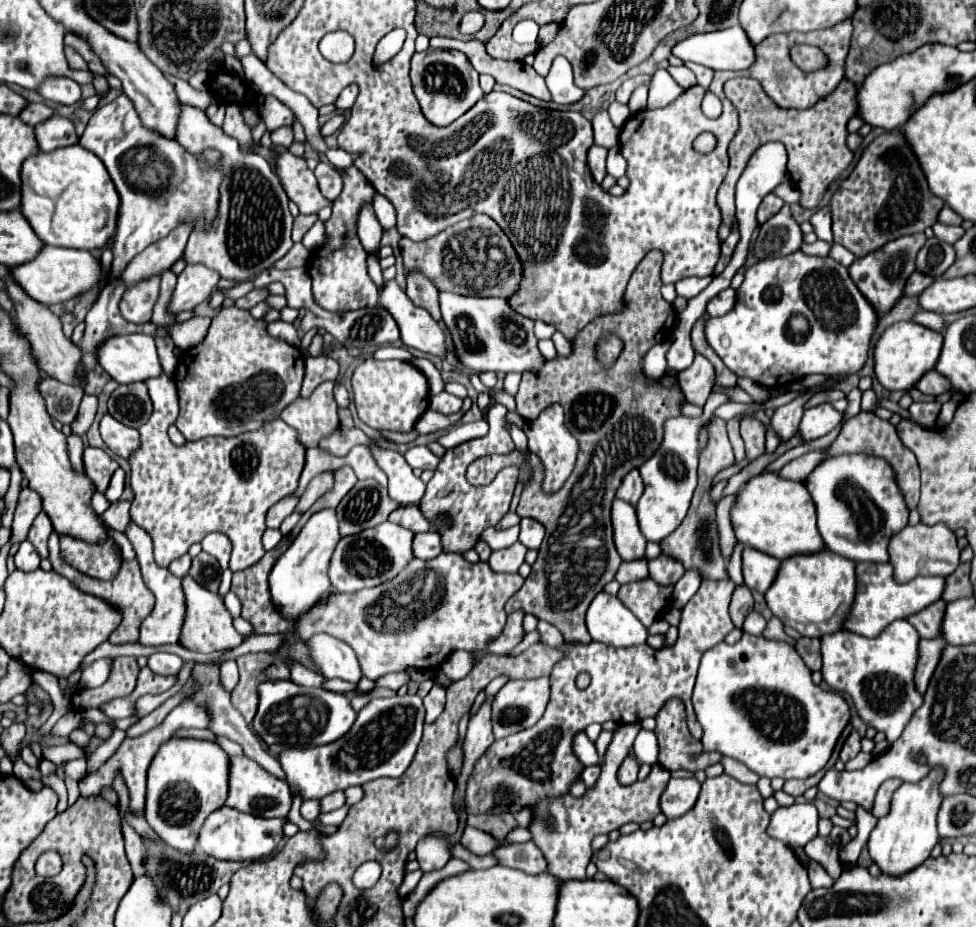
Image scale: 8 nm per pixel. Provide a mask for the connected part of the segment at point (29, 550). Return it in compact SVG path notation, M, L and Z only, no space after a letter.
M23 541L19 551L15 553L15 567L21 571L35 571L39 567L39 561L41 557L33 549L33 545L29 541Z

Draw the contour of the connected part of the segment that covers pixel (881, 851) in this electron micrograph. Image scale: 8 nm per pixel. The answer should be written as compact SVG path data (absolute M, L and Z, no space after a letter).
M933 769L921 783L903 783L891 801L891 813L883 819L879 819L877 827L871 831L867 847L869 847L869 857L873 863L879 865L881 873L897 877L905 875L907 871L919 867L933 851L933 847L939 843L939 833L937 833L937 809L943 801L939 795L939 781L943 779L941 769Z

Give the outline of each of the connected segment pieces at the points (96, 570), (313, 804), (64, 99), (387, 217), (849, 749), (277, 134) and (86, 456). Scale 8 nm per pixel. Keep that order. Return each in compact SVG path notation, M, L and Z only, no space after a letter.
M61 535L59 541L63 559L77 571L101 581L117 577L123 559L121 559L121 547L113 539L105 539L99 543L85 543L83 539Z
M307 799L303 801L301 805L301 815L307 819L307 821L315 821L321 813L321 807L319 807L319 801L317 799Z
M61 77L43 79L41 85L37 87L37 93L47 101L55 101L63 105L73 105L75 101L81 99L79 85L73 79L61 79Z
M381 193L373 195L373 209L375 209L375 215L377 215L379 223L383 225L383 229L395 227L397 211L393 211L393 205L389 205L389 201L385 201Z
M851 731L851 735L847 737L847 741L845 741L843 749L841 749L839 759L841 759L843 763L847 763L847 761L849 761L849 759L853 759L859 751L861 751L861 737L859 737L859 733L857 733L857 731Z
M279 127L277 131L273 131L273 133L271 133L271 141L277 143L277 145L289 147L291 141L293 141L293 131L291 131L291 127Z
M87 447L83 453L83 463L85 463L85 475L93 479L97 491L105 493L113 471L119 467L115 459L111 459L103 449L97 447Z

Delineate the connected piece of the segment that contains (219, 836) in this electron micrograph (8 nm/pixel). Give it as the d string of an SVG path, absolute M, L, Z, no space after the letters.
M221 807L213 811L199 833L197 849L207 851L215 859L227 859L227 861L247 861L247 859L261 859L269 853L273 853L283 839L283 825L287 819L265 819L257 815L249 815L231 807Z

